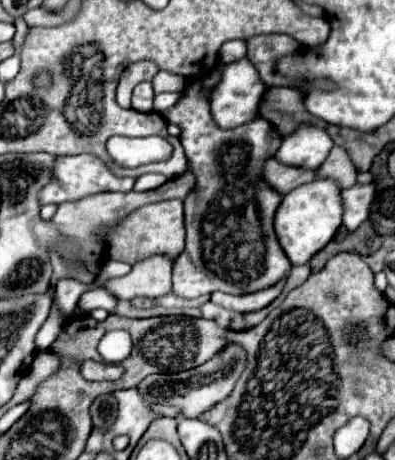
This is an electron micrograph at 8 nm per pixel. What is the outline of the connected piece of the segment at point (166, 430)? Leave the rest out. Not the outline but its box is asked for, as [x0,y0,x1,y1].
[142,420,178,444]

